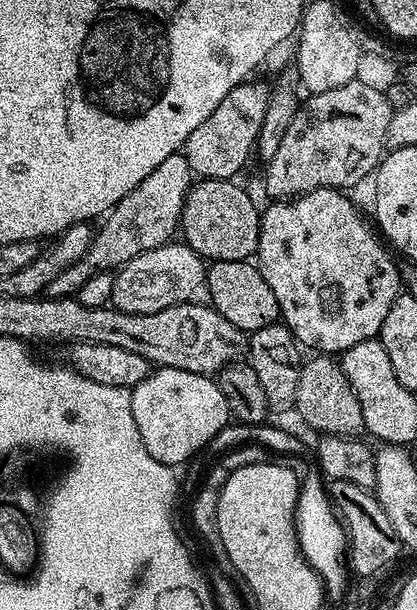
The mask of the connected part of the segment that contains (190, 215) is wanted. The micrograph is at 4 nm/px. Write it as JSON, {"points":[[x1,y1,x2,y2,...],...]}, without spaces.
{"points":[[201,179,187,194,180,215,179,231,189,248,207,261,242,261,256,252,260,233,260,208,251,196,232,180]]}

